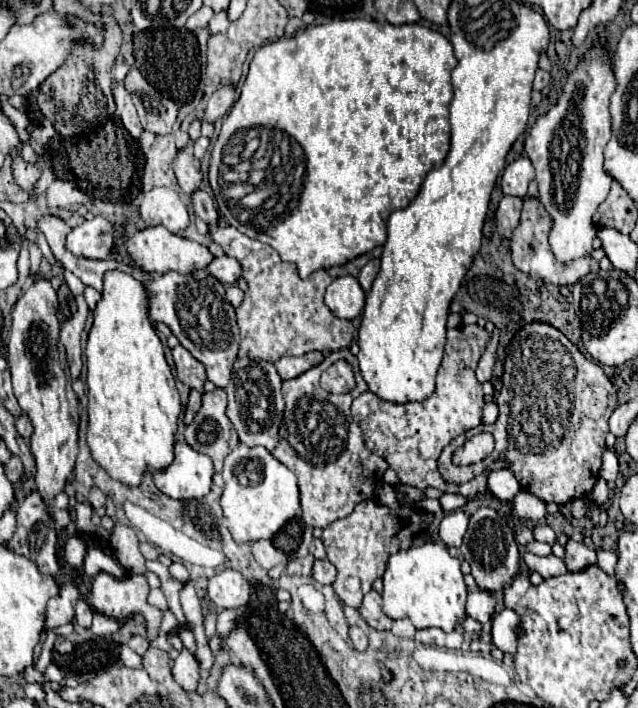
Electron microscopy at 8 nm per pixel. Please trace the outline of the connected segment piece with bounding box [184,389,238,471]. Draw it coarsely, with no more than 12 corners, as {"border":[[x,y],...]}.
{"border":[[226,391],[202,393],[202,407],[184,431],[186,443],[212,457],[238,445],[226,417]]}

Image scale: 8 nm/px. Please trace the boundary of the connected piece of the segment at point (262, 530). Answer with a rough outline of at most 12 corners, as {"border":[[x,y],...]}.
{"border":[[264,447],[224,461],[236,543],[272,539],[300,513],[296,475]]}

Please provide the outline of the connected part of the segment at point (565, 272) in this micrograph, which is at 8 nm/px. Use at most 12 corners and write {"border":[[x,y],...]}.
{"border":[[526,197],[510,237],[516,269],[574,285],[598,265],[556,263],[548,245],[552,219]]}

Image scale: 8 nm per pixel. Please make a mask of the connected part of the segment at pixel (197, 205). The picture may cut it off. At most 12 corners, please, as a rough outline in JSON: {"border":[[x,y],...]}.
{"border":[[206,187],[192,193],[192,207],[202,221],[224,223]]}

